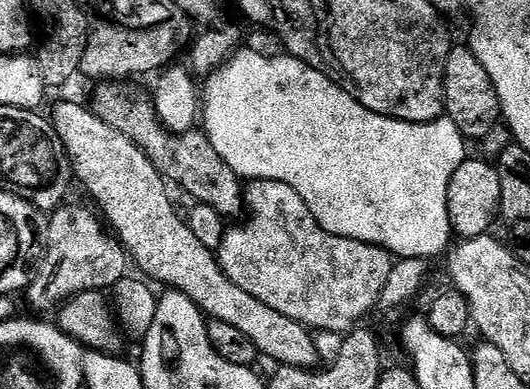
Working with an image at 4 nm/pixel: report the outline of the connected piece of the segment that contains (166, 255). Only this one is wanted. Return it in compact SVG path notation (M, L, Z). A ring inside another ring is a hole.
M60 103L50 114L52 128L56 131L56 138L61 147L66 149L68 159L72 162L72 174L84 187L85 191L94 199L93 204L99 209L101 216L107 221L117 239L123 244L131 262L146 273L147 278L154 278L165 286L182 292L190 297L208 319L226 321L229 325L241 330L250 341L254 341L257 352L268 359L273 359L273 364L279 366L294 366L302 368L315 368L320 359L320 351L316 348L313 332L303 327L298 321L283 316L270 305L262 305L258 297L250 297L246 289L238 289L230 277L220 267L219 258L210 248L206 248L194 237L187 220L178 215L168 193L168 183L160 174L154 164L148 160L148 155L130 137L126 137L118 129L106 125L102 117L92 112L91 106L80 103Z

